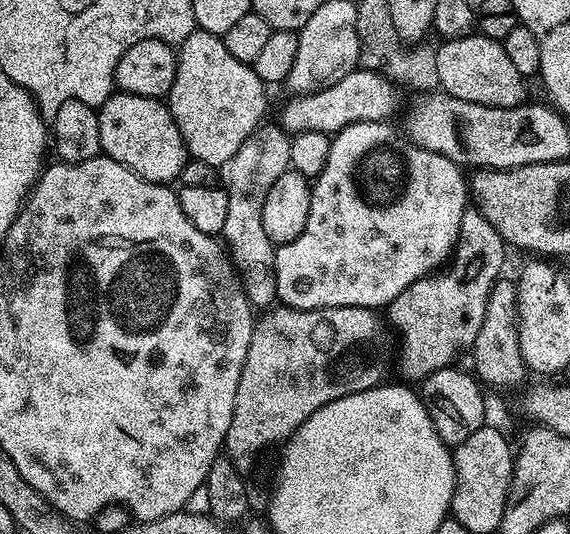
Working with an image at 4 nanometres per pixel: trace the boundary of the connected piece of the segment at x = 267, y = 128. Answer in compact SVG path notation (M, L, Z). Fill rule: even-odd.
M262 123L260 127L253 131L243 146L221 168L221 172L227 178L225 189L228 194L226 221L223 222L224 230L221 236L234 268L237 269L238 276L241 278L245 296L248 298L250 305L255 308L259 308L259 306L263 306L262 308L270 307L277 297L273 256L275 246L267 238L267 234L264 233L263 205L268 191L271 190L272 183L279 178L280 174L288 171L290 162L290 135L278 123L269 123Z

